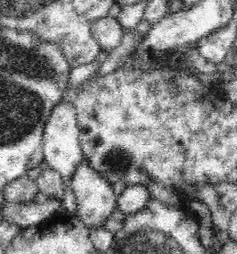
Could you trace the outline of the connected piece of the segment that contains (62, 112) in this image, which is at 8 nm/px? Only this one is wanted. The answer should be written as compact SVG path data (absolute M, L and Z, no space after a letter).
M64 94L63 98L57 105L53 105L51 113L45 123L44 133L42 137L42 148L44 151L44 161L48 163L48 167L58 171L63 179L66 181L66 194L62 201L64 209L71 215L77 216L77 200L75 194L69 186L69 181L77 169L77 165L81 163L81 159L85 156L81 142L79 141L80 130L78 129L78 119L76 116L76 109L74 108L73 101L67 99L68 94Z

